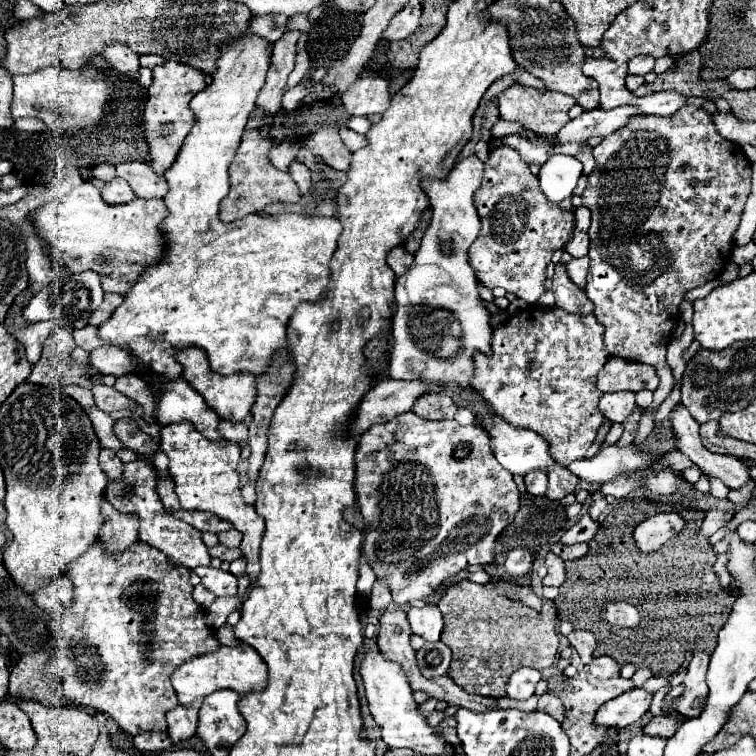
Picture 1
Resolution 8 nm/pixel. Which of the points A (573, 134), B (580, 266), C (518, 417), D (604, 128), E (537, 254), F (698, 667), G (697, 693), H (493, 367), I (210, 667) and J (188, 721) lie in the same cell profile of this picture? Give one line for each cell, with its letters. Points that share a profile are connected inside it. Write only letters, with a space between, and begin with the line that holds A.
A D
B
C H
E
F G
I
J

